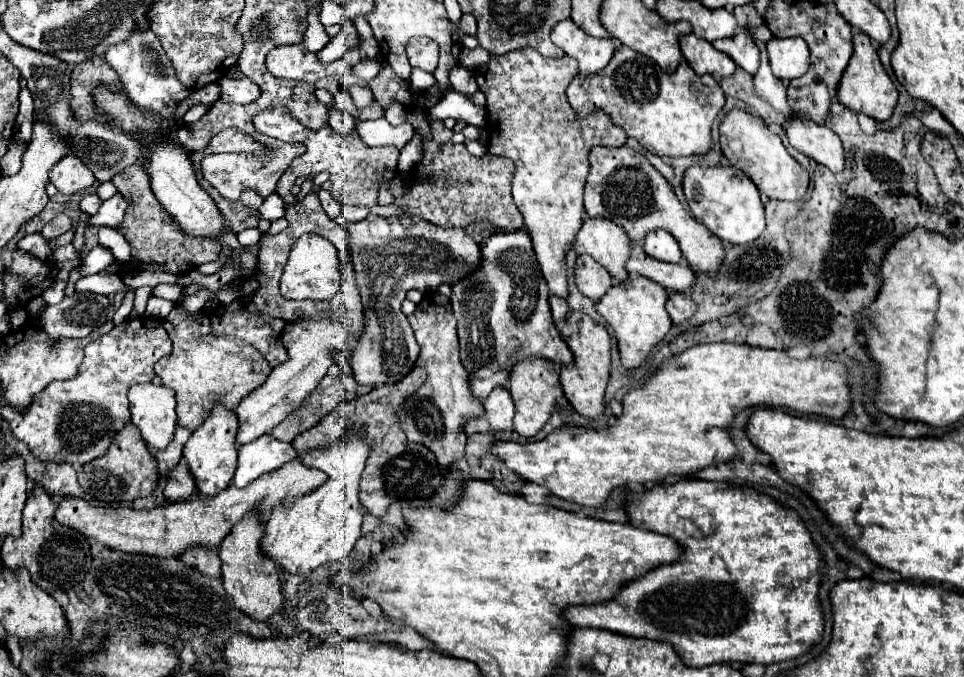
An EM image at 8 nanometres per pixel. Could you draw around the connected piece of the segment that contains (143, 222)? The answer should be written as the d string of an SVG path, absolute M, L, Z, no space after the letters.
M138 160L124 172L116 174L112 178L114 186L116 186L116 180L124 180L122 194L128 202L128 210L120 224L120 232L132 248L132 252L130 252L132 262L114 260L104 272L100 272L102 276L136 274L136 272L140 272L140 264L160 264L160 266L166 266L168 272L176 274L182 270L192 270L202 262L214 262L218 258L220 252L218 252L218 244L214 244L214 240L194 240L190 236L182 236L182 232L178 232L178 228L174 228L174 222L162 212L162 208L158 208L158 202L154 200L154 194L150 192L150 184L146 180L144 160Z

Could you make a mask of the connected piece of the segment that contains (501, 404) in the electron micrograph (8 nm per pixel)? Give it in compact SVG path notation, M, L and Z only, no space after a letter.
M494 388L494 392L484 400L484 414L478 420L470 420L466 426L466 436L478 432L512 432L514 430L514 402L506 388Z

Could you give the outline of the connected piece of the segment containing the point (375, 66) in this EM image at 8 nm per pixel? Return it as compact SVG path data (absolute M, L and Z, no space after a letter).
M364 58L353 67L352 71L358 78L362 78L362 80L369 82L379 73L382 65L383 63L379 61L372 61L368 58Z

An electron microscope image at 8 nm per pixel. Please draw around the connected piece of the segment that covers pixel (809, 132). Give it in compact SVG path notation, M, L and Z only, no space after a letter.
M790 116L786 126L786 136L790 146L832 172L842 172L846 168L844 146L836 132L826 126L818 126L812 120L802 120L802 116Z

